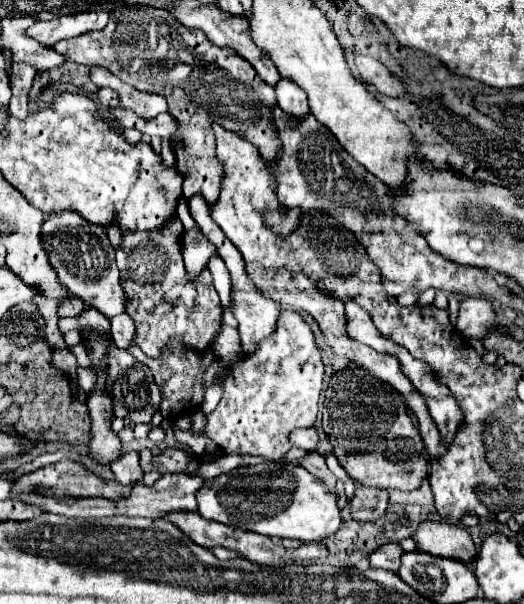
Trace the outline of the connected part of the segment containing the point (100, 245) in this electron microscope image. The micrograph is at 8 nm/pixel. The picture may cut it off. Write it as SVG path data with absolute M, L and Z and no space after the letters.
M54 214L42 230L42 244L50 254L50 262L58 272L60 282L86 304L100 310L106 318L114 318L126 310L126 292L120 284L116 252L108 242L106 230L82 222L78 214Z

